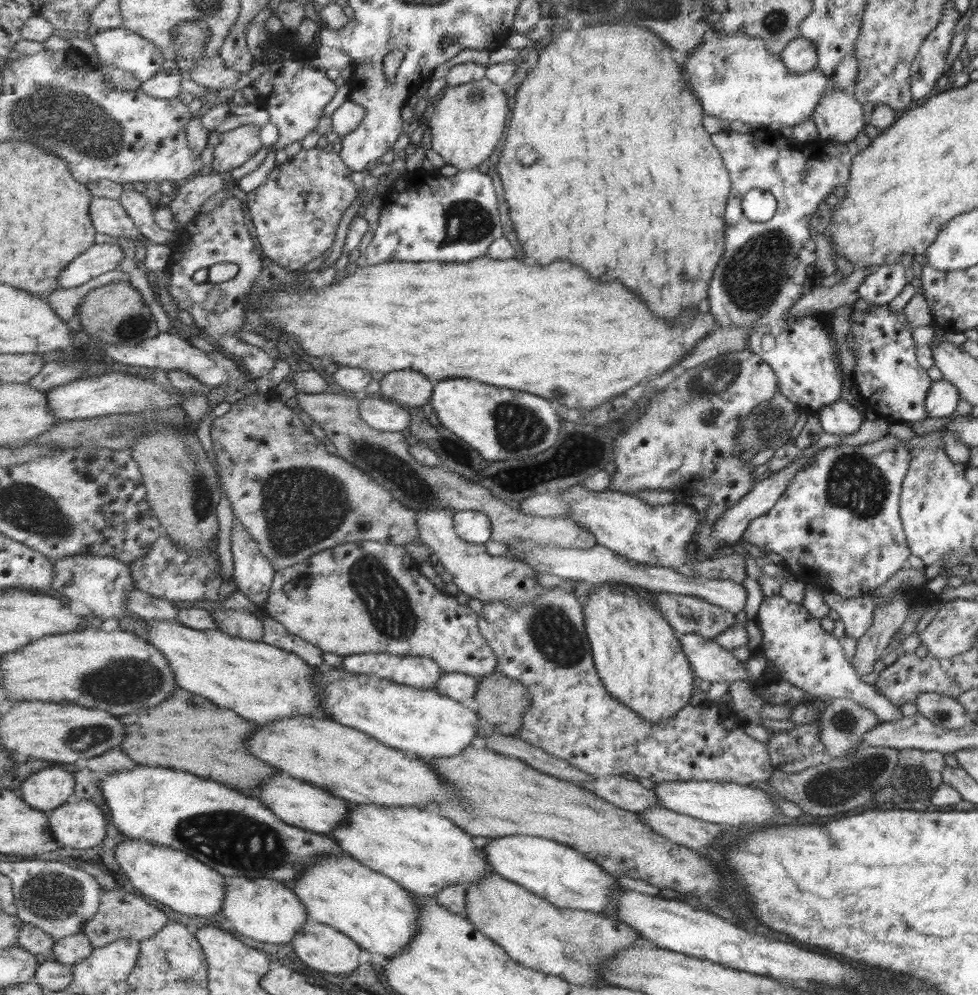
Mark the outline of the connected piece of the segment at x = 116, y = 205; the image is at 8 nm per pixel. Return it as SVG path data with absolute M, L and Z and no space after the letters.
M94 196L90 208L90 215L99 233L112 237L124 236L134 242L143 238L134 220L126 212L120 199L101 198Z

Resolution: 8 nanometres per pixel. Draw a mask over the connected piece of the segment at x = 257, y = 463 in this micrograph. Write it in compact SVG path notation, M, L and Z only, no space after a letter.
M256 391L231 404L231 410L229 412L213 420L210 436L215 454L215 462L220 467L219 474L220 482L223 483L222 489L225 491L227 499L231 502L234 517L248 528L249 534L260 545L260 552L274 564L277 570L303 563L304 560L311 558L311 556L346 543L373 540L380 541L381 543L407 546L409 543L415 541L421 542L419 516L417 512L408 508L406 504L397 501L392 496L392 493L384 488L384 485L377 484L373 480L373 477L369 476L369 473L357 468L356 464L345 460L337 454L329 454L325 450L326 439L321 439L311 434L309 426L303 424L301 418L299 418L299 414L293 412L291 407L281 402L281 400L276 399L273 396L273 392L263 394Z

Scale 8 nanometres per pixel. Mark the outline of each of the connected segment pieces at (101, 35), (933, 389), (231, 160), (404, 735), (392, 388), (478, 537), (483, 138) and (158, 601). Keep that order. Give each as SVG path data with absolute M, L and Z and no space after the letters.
M121 26L104 31L92 31L88 38L96 48L99 60L103 64L113 66L113 68L123 70L123 72L131 72L131 74L135 74L137 80L141 83L152 80L163 72L163 62L165 62L166 58L163 56L162 51L153 42L141 37L139 33L132 32Z
M945 379L931 381L924 398L925 414L928 418L941 418L954 414L959 395L955 387Z
M246 124L220 134L210 163L213 172L229 175L256 156L264 148L259 132L261 126Z
M319 666L316 678L324 690L320 700L331 719L361 729L391 748L431 762L459 756L467 747L476 745L477 728L483 719L453 697L378 676L353 674L341 667Z
M415 370L389 372L379 384L381 394L405 408L425 406L432 399L435 387L432 380Z
M463 511L455 514L457 534L473 545L486 545L492 538L493 522L483 512Z
M487 78L445 89L433 114L426 120L432 134L433 151L443 157L447 165L452 164L458 170L473 169L481 162L487 162L501 142L509 114L509 98L501 86Z
M135 589L126 602L126 607L133 615L139 615L142 620L171 620L179 622L179 607L173 606L170 600L153 596L148 592Z

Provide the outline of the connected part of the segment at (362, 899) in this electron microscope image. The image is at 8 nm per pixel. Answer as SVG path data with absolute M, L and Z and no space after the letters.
M351 855L320 856L320 859L307 871L287 884L304 901L311 920L328 924L339 932L344 932L356 940L363 949L382 954L389 960L404 951L420 931L420 904L416 901L416 897L412 896L411 891L403 888L392 877L369 868Z

